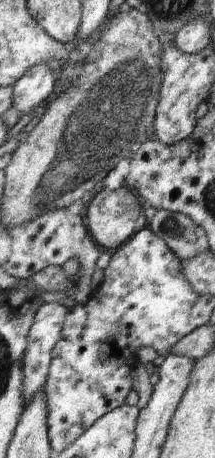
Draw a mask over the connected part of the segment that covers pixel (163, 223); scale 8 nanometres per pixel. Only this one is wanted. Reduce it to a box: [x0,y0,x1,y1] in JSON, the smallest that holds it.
[146,210,198,262]

